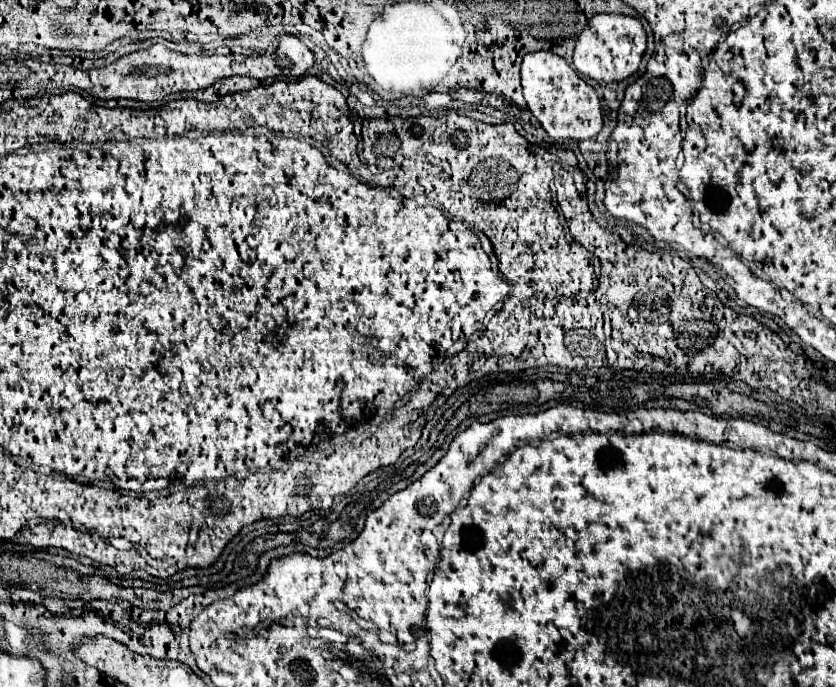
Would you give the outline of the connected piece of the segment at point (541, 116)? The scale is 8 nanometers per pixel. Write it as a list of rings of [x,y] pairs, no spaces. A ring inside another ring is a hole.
[[[539,50],[525,54],[521,64],[521,85],[531,114],[543,124],[551,138],[587,140],[601,130],[603,118],[595,90],[555,52]]]

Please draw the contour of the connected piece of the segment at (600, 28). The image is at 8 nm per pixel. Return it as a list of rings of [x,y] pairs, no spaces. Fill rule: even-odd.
[[[593,14],[579,38],[575,40],[573,64],[581,74],[597,82],[619,82],[637,72],[641,56],[645,52],[645,44],[647,34],[637,18],[619,14]]]

